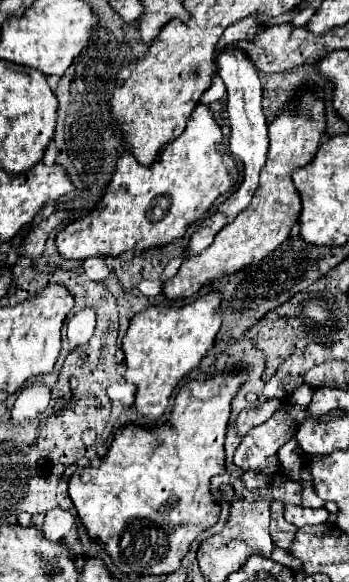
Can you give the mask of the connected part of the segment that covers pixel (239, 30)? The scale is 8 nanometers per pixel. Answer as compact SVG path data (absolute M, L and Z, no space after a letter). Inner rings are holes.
M246 17L242 21L228 26L216 45L216 63L220 67L218 75L222 77L222 81L226 83L226 89L228 89L228 119L230 119L230 127L232 127L230 151L244 163L244 183L240 185L240 189L234 195L230 195L222 205L218 205L218 213L224 213L230 221L250 205L254 191L258 187L260 169L264 167L266 153L268 153L268 123L262 113L262 87L260 87L258 73L256 73L256 65L252 65L252 61L248 61L248 55L244 53L244 49L230 47L240 40L252 41L254 33L260 29L260 25L262 23L256 17Z

